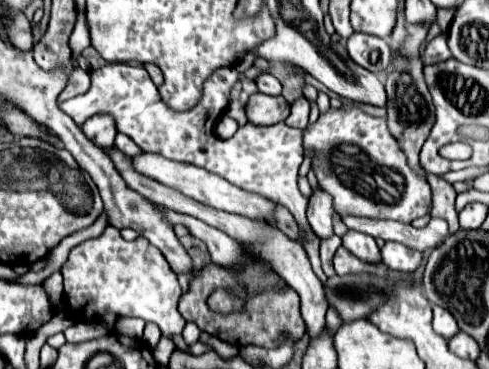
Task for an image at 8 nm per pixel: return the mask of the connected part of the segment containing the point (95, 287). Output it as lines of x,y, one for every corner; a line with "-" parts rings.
109,225
103,235
73,247
61,273
67,307
79,321
101,321
103,315
111,311
117,317
133,315
153,321
167,339
183,333
185,319
181,319
181,313
177,311
177,301
181,295
177,275
159,249
145,237
125,241
121,233

